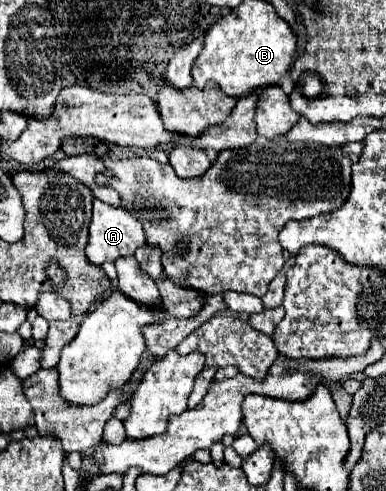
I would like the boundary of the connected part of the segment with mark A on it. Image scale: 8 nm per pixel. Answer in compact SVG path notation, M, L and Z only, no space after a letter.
M94 199L94 211L92 211L92 221L90 221L90 235L88 235L88 245L86 245L86 257L94 265L102 265L106 261L114 261L118 257L134 255L138 247L142 247L146 241L142 223L124 207L112 207L106 205L98 199Z

